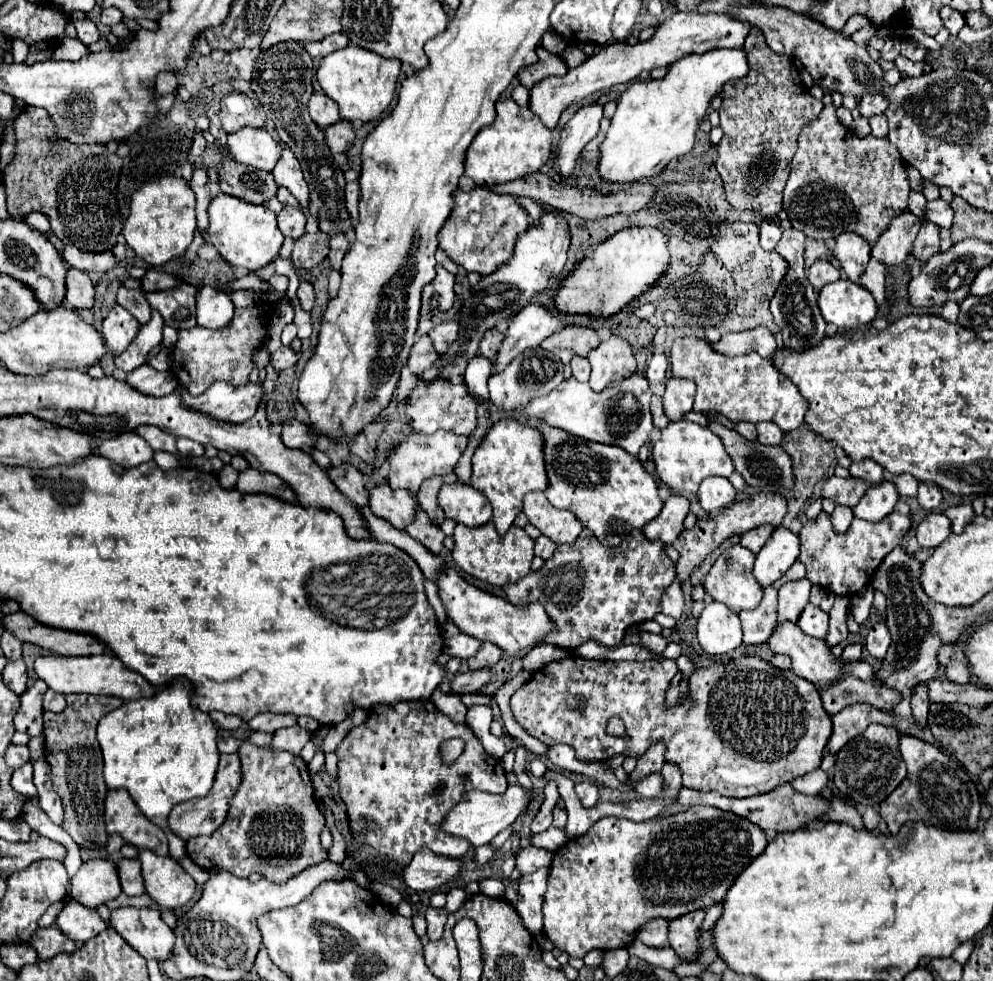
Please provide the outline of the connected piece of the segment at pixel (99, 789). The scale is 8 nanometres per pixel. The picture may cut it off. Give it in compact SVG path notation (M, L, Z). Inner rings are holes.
M66 695L68 707L62 713L44 711L46 761L52 767L52 785L64 805L64 831L80 847L104 847L108 833L104 829L106 783L102 777L102 751L96 741L100 717L114 711L124 701L112 695Z

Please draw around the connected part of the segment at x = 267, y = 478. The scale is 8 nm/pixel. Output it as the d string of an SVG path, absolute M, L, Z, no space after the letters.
M246 469L240 473L236 487L244 493L268 493L268 495L276 495L284 501L298 501L294 489L290 489L290 485L284 485L284 481L278 475L272 473L262 473L258 469Z

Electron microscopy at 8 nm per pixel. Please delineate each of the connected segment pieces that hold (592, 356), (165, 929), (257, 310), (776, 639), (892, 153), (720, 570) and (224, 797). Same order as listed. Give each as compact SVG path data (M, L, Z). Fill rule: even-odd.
M610 335L604 339L588 353L588 361L592 365L590 387L594 391L602 391L610 381L624 379L624 375L632 375L636 371L632 345L620 335Z
M120 907L110 913L110 927L144 959L164 961L174 947L174 931L160 919L158 909Z
M266 303L250 309L236 309L232 327L228 331L208 331L204 327L192 327L192 331L180 331L174 347L174 367L180 375L180 385L194 397L204 393L214 381L226 381L230 385L246 385L252 371L252 351L266 337Z
M784 621L784 623L778 623L770 635L770 639L766 641L768 649L772 653L782 653L782 655L788 655L792 659L792 669L796 675L812 681L816 687L824 687L836 679L842 677L840 673L840 665L834 661L834 655L830 653L828 645L822 641L822 639L814 639L810 635L806 635L804 631L800 631L800 627L792 621Z
M826 105L816 121L802 129L784 189L784 209L792 227L806 237L812 229L822 241L840 233L856 233L874 245L890 221L908 209L908 197L906 163L888 137L854 135L838 121L834 105Z
M740 543L728 547L712 565L712 569L706 575L704 581L704 589L706 593L714 599L720 601L724 605L728 605L732 611L742 611L742 609L756 609L760 605L762 599L762 591L764 587L756 581L756 577L752 575L754 569L754 553L744 549Z
M236 753L220 755L220 765L218 765L214 787L210 789L210 793L204 799L194 799L194 801L188 801L188 803L178 803L176 807L172 807L172 811L168 815L170 829L180 839L184 839L184 841L188 841L190 837L196 837L196 835L210 835L212 831L216 831L224 823L224 819L228 815L228 803L230 803L234 791L238 789L240 781L242 781L240 757Z

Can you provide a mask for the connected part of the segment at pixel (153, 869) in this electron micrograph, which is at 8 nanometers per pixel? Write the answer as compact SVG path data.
M150 849L140 851L146 893L164 909L186 905L196 893L196 881L172 857L160 857Z

